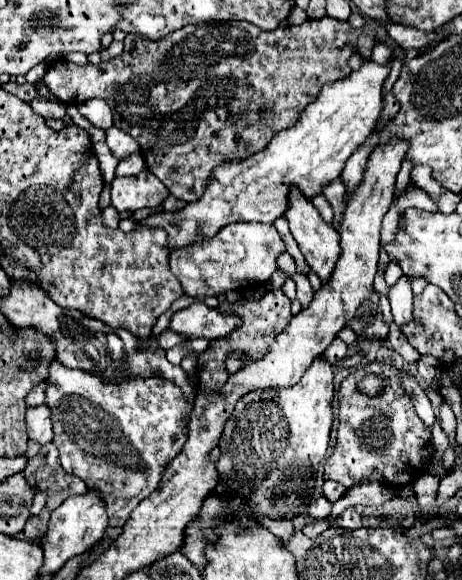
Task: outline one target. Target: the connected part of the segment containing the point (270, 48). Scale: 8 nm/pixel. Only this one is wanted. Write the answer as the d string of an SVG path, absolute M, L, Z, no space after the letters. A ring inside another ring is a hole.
M322 17L318 21L308 19L300 27L278 27L272 33L266 33L246 21L196 23L186 25L158 41L144 39L142 35L126 35L124 51L110 61L102 61L100 65L88 63L80 67L66 59L58 59L48 65L42 79L50 93L64 105L80 105L94 97L108 101L114 111L114 125L126 133L134 133L148 171L152 171L176 199L196 201L202 195L214 167L234 157L248 157L252 149L254 153L262 151L278 131L298 123L304 107L316 99L324 83L350 75L348 59L354 51L360 53L364 61L370 61L374 45L376 29L370 23L354 29L348 21L338 21L332 17ZM124 85L126 93L122 101L120 89ZM248 111L260 113L260 119L256 121L258 127L254 127L258 129L258 139L240 139L246 129L242 125L242 115Z

